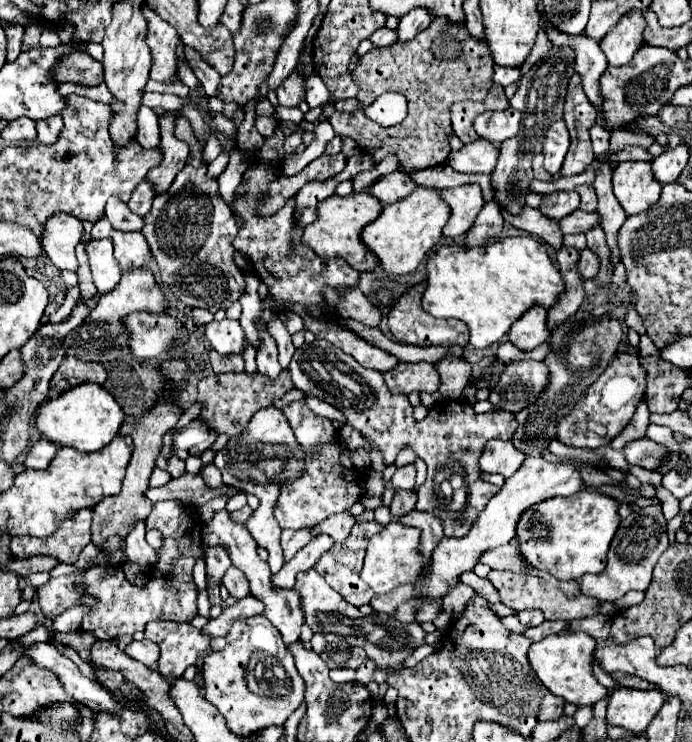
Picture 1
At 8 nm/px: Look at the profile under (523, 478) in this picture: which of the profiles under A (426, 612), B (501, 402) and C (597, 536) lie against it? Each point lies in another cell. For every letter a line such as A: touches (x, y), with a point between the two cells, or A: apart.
A: touches (431, 598)
B: apart
C: touches (539, 502)

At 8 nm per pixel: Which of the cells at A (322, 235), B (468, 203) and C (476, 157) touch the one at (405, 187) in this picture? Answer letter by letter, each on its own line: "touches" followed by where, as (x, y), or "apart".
A: touches (374, 196)
B: apart
C: apart

